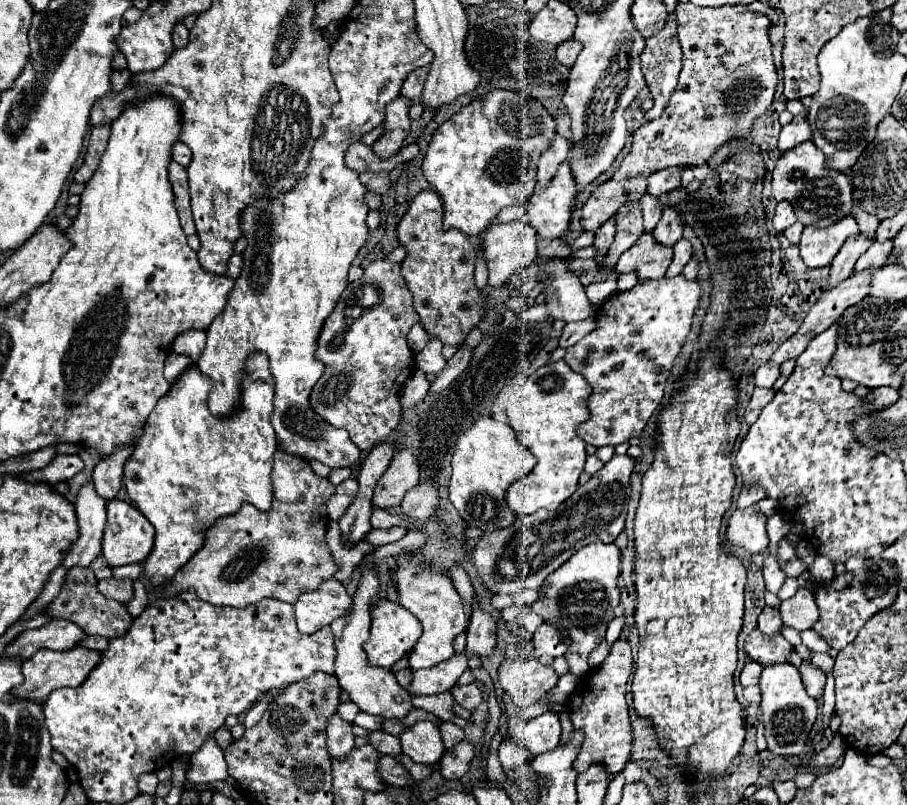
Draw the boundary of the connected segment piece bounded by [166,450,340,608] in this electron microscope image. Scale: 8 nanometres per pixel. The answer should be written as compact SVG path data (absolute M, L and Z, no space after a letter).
M282 450L274 454L272 468L272 484L274 484L274 502L270 512L260 512L254 506L242 506L234 516L220 518L208 532L206 544L198 550L188 564L184 564L174 578L168 582L168 590L172 594L180 594L188 588L194 588L198 596L214 606L234 606L246 608L248 604L260 602L264 598L276 598L288 604L294 604L302 592L316 590L322 582L330 580L340 568L330 554L330 548L324 540L328 528L326 502L334 494L334 484L328 478L320 478L314 474L308 462L294 458Z

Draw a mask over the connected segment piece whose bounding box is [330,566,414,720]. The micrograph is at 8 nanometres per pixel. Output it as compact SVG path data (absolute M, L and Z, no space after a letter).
M362 566L362 578L358 584L358 590L354 594L354 606L350 610L350 614L346 618L340 618L338 622L332 622L332 632L334 632L334 642L336 642L336 678L338 684L344 692L350 694L352 702L358 704L358 708L362 712L374 714L374 716L382 716L382 718L398 718L404 720L408 716L410 710L414 710L412 706L412 698L410 694L398 684L396 676L386 670L386 668L376 668L370 666L368 656L364 652L364 642L370 636L370 602L374 602L376 594L378 594L378 576L376 576L376 568L374 566Z

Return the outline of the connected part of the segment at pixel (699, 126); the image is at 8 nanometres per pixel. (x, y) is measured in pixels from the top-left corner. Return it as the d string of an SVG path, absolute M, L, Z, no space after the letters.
M680 4L678 6L678 38L684 50L682 58L682 72L678 86L664 108L662 116L644 124L634 134L632 150L622 160L620 168L614 172L614 176L600 184L588 198L588 202L582 208L582 230L584 232L596 232L608 218L612 218L628 200L640 200L646 194L646 180L656 170L664 170L668 166L700 166L704 164L726 140L730 138L746 138L750 134L752 122L762 116L766 110L770 110L774 90L778 84L776 68L772 64L772 48L768 40L768 28L770 18L764 14L752 12L746 5L724 8L711 8L696 6L696 4Z

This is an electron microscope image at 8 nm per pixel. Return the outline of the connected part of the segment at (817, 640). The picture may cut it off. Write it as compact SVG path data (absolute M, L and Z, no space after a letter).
M804 630L800 636L802 636L802 642L806 644L808 650L812 650L812 652L830 652L828 642L826 642L818 632L814 632L814 630Z

